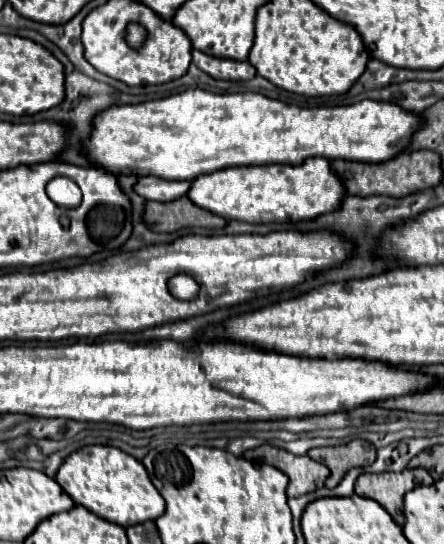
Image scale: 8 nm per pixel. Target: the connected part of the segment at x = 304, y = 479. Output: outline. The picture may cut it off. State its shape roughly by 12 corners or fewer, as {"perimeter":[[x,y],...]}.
{"perimeter":[[268,444],[258,452],[266,464],[290,478],[288,496],[324,486],[330,474],[310,456],[296,456]]}

